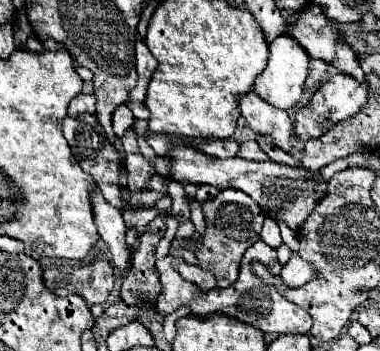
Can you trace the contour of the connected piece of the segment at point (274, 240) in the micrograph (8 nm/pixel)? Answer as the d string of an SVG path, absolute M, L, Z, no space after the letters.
M267 218L267 220L265 220L263 230L261 230L261 240L267 242L273 250L277 250L277 248L283 244L281 234L279 234L279 226L277 226L277 222L275 222L273 218Z

